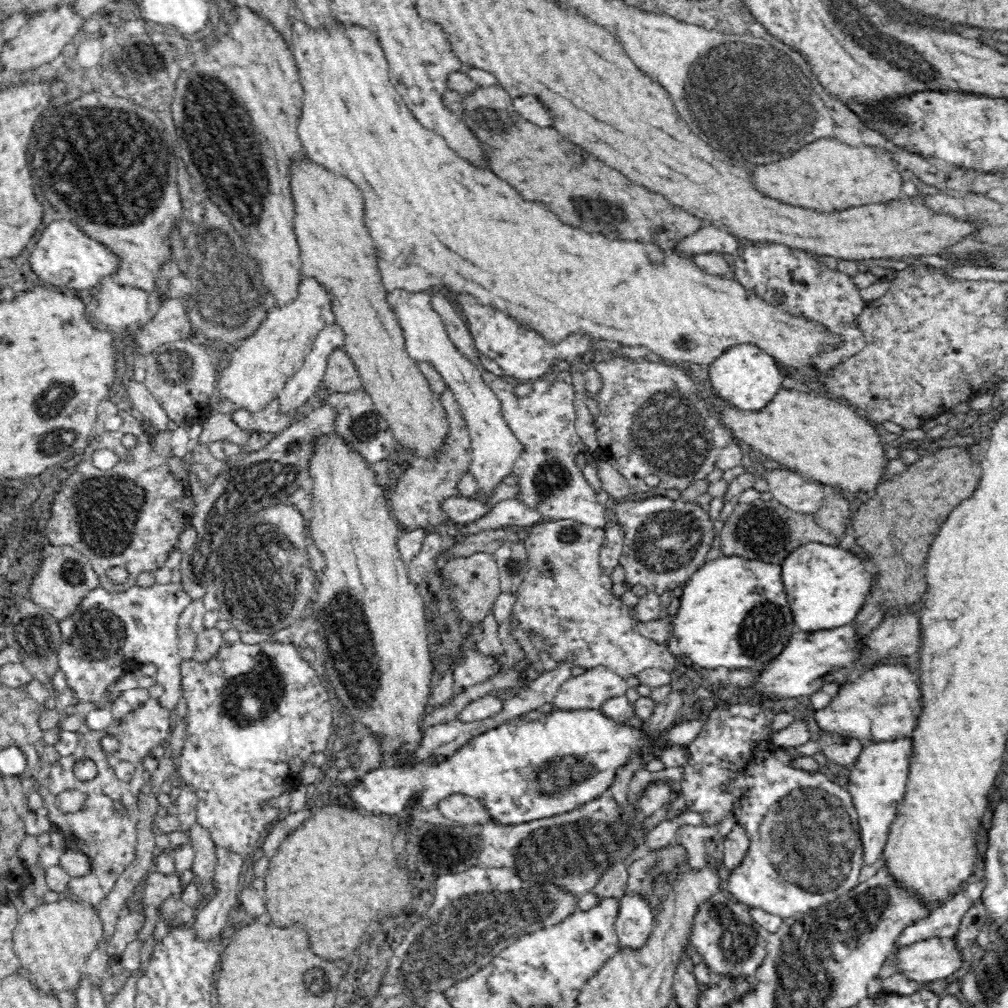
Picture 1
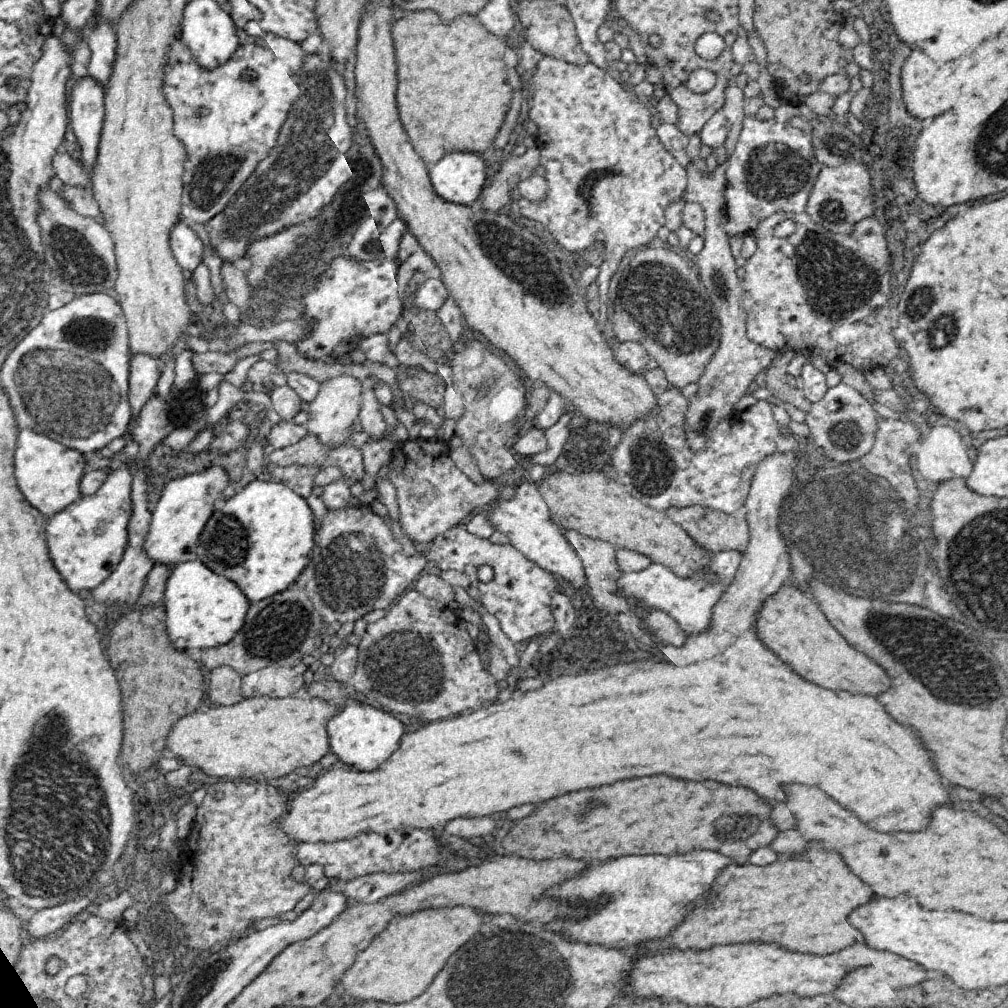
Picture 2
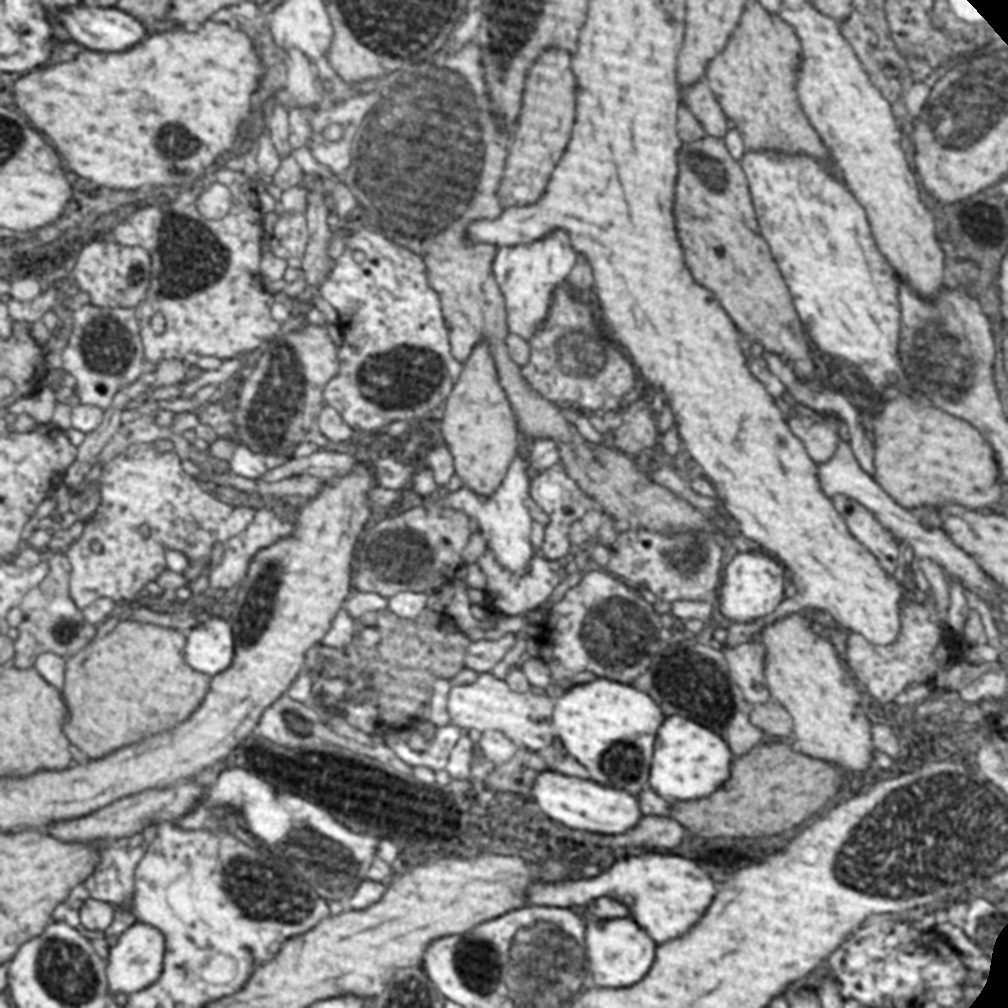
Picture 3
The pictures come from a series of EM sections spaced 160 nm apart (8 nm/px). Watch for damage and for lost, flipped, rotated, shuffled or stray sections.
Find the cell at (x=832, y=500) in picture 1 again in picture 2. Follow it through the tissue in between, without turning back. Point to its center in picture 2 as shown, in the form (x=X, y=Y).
(x=224, y=690)

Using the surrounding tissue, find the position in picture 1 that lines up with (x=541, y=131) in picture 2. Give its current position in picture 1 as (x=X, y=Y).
(x=274, y=789)

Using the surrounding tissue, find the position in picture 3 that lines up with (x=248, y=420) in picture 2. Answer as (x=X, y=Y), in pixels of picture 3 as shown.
(x=504, y=782)

